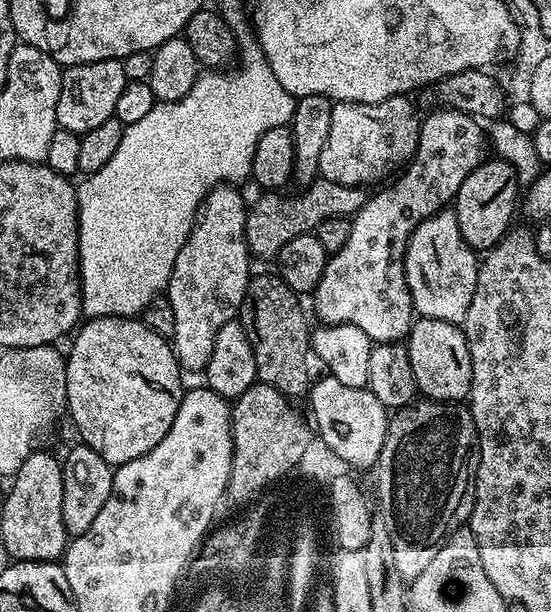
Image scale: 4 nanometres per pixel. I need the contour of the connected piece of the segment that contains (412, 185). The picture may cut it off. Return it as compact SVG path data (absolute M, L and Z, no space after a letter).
M438 107L436 111L422 119L417 152L412 160L404 165L400 173L402 176L394 184L386 183L381 186L386 188L378 187L376 189L378 192L374 196L372 193L366 199L364 206L351 218L353 225L347 242L338 252L328 257L326 269L323 270L321 279L311 293L313 308L317 311L317 316L321 319L318 321L322 325L359 326L359 330L363 330L363 334L367 334L369 340L379 344L396 344L408 337L415 313L411 290L407 286L405 277L405 247L409 245L413 231L424 220L456 201L459 186L463 186L467 174L471 174L471 170L475 170L487 159L487 132L479 123L478 117L469 116L454 108Z

